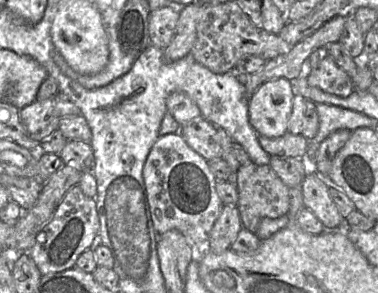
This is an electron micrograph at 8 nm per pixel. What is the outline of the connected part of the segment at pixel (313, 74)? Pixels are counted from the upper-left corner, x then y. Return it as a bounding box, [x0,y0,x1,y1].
[306,53,355,97]

